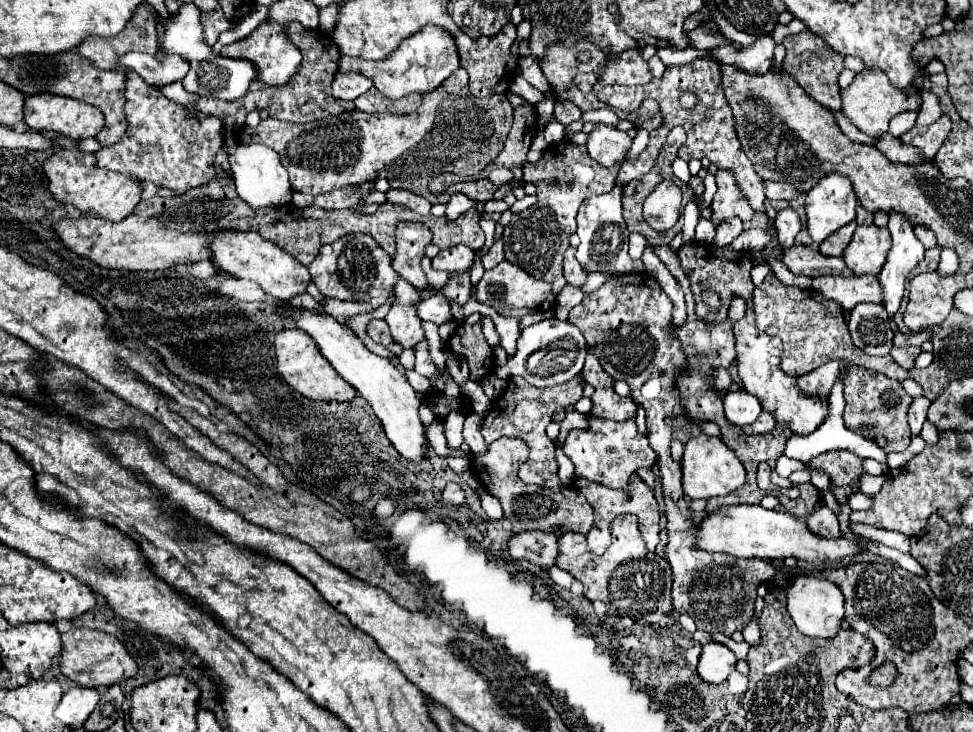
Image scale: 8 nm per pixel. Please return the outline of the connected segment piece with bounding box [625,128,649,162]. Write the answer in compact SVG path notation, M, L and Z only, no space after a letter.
M637 129L637 135L629 149L625 161L633 162L635 158L647 147L649 143L649 132L645 129Z

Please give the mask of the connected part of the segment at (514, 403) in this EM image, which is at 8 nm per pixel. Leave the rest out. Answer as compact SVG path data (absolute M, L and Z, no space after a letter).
M509 378L505 394L493 402L491 412L485 416L481 432L485 436L485 442L491 444L493 440L499 440L501 436L509 438L521 438L529 446L529 460L521 466L519 476L527 484L537 484L537 486L547 486L547 488L557 488L561 486L561 480L557 476L557 460L555 460L555 444L547 438L545 428L551 422L553 412L563 410L571 404L575 404L583 396L581 390L581 380L573 378L561 386L553 388L535 388L527 384L523 378Z

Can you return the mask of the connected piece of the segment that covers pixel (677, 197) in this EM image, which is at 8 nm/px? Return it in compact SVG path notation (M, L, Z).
M665 180L647 196L643 204L643 218L651 226L653 214L665 216L673 212L673 208L679 208L679 204L681 204L681 188L675 186L671 180Z

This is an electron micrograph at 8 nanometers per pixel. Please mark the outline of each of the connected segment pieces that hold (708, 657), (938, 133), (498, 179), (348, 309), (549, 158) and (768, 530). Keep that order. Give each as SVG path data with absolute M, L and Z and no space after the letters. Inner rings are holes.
M709 642L703 646L697 670L705 682L719 684L729 678L729 674L735 670L735 664L737 664L737 658L725 644Z
M941 116L937 122L929 124L929 126L913 126L909 132L905 132L901 136L903 144L909 146L917 146L923 154L923 158L927 162L931 162L937 154L937 150L941 148L941 144L945 142L945 138L949 136L951 130L951 120L949 116Z
M497 168L489 174L489 180L495 184L495 186L505 186L511 182L511 172L507 168Z
M325 300L321 304L325 308L325 312L329 312L333 318L337 318L339 322L343 322L345 318L349 316L355 316L355 314L367 314L371 312L373 308L367 306L367 304L355 304L355 302L341 302L341 300Z
M561 140L551 144L543 158L537 164L527 164L523 168L525 182L533 182L537 186L537 202L513 216L511 226L503 232L505 244L505 260L525 268L531 276L541 276L552 286L554 296L558 296L561 288L567 284L563 278L563 254L569 248L569 238L575 232L575 216L585 198L591 194L605 194L615 188L615 178L619 172L619 164L611 170L589 158L585 146L577 146L569 140Z
M723 506L711 512L697 532L697 546L707 552L725 552L735 558L761 558L761 560L779 560L793 556L805 562L837 562L843 558L857 556L865 552L865 546L851 538L825 538L813 534L809 526L791 516L789 512L767 510L763 506Z

